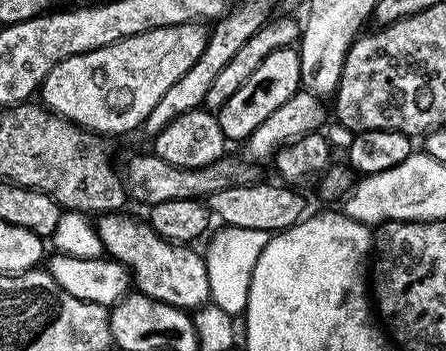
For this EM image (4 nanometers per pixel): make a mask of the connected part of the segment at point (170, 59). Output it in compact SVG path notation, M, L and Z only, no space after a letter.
M189 21L183 25L160 27L120 39L108 47L88 51L84 55L72 55L52 67L40 86L40 101L52 113L76 123L81 129L89 129L95 135L106 133L130 133L148 119L152 107L164 99L164 91L184 75L204 55L208 29L205 24Z

